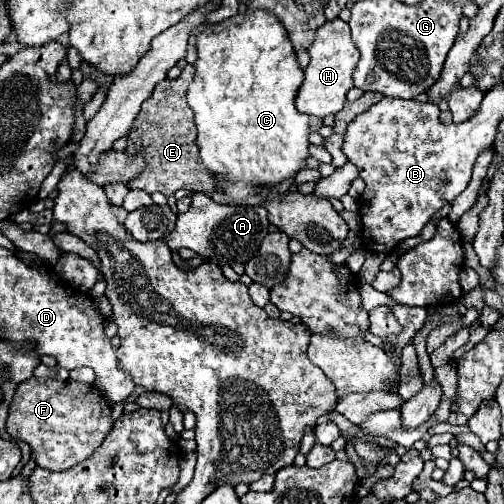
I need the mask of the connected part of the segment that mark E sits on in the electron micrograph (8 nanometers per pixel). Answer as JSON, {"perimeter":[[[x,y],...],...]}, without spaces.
{"perimeter":[[[186,65],[182,69],[182,75],[174,81],[164,79],[154,87],[154,93],[150,99],[142,103],[142,109],[138,117],[134,119],[130,137],[128,137],[128,153],[142,151],[146,159],[146,169],[140,177],[128,183],[130,189],[142,189],[146,193],[160,191],[166,197],[170,197],[178,189],[186,191],[214,191],[216,183],[210,171],[200,161],[198,145],[196,145],[196,125],[194,125],[194,113],[188,107],[186,91],[188,85],[194,79],[194,67]]]}

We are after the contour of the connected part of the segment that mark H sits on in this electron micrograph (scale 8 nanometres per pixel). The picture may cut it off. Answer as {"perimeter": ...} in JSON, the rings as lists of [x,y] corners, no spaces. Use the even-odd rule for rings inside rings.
{"perimeter":[[[342,19],[326,21],[316,31],[316,39],[308,49],[310,53],[310,65],[304,69],[304,83],[300,85],[298,97],[296,97],[296,109],[300,113],[316,115],[324,119],[326,115],[336,115],[346,101],[346,93],[354,87],[354,67],[358,65],[360,51],[356,49],[354,41],[350,39],[350,27]]]}

